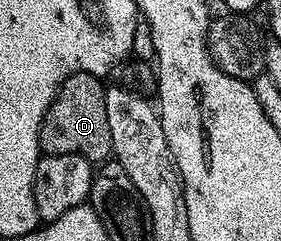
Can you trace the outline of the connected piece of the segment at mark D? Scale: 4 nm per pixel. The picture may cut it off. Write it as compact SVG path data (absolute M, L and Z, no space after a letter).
M73 74L57 91L57 99L51 104L41 125L41 149L45 154L78 154L94 164L100 164L113 154L111 127L107 118L106 83L95 74Z

